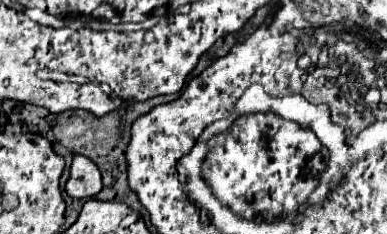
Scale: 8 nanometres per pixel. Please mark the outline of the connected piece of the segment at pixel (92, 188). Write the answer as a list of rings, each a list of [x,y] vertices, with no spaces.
[[[79,154],[73,156],[71,176],[65,184],[67,194],[77,200],[89,200],[97,196],[101,188],[103,188],[103,182],[101,182],[99,168],[85,156],[79,156]]]

